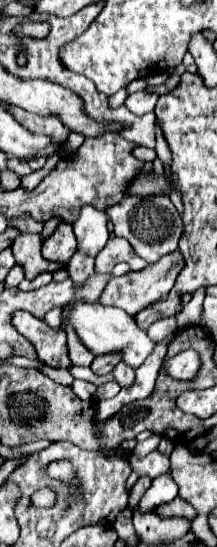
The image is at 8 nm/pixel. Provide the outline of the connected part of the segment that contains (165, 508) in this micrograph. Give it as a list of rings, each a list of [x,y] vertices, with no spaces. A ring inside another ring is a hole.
[[[180,497],[168,501],[168,503],[162,503],[154,509],[154,513],[158,517],[182,517],[182,519],[188,519],[188,521],[194,521],[198,517],[198,511],[192,509],[192,505],[188,505],[186,501],[182,501]]]

